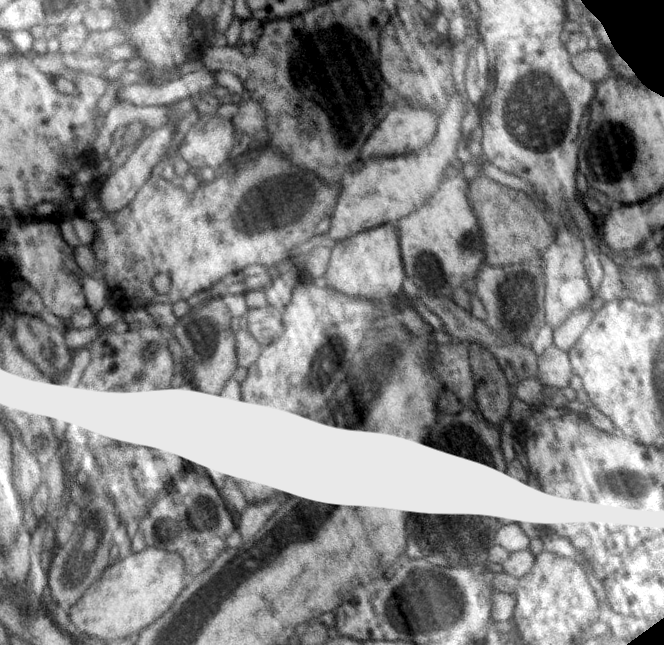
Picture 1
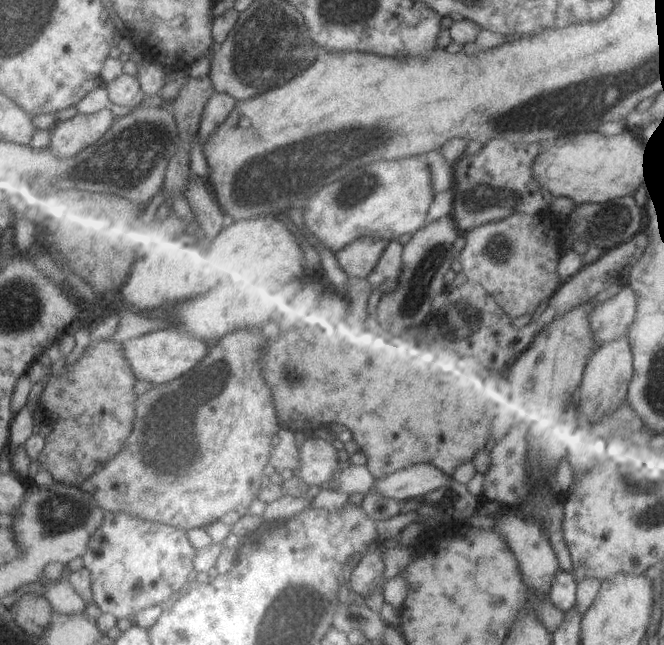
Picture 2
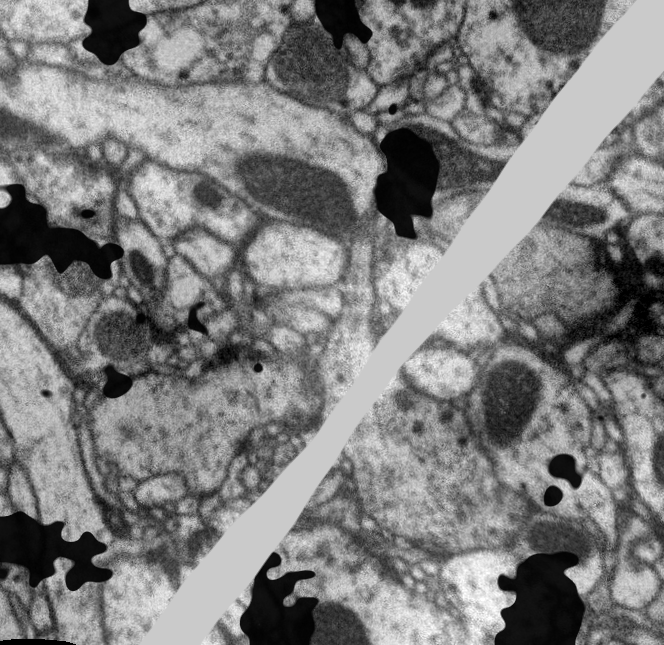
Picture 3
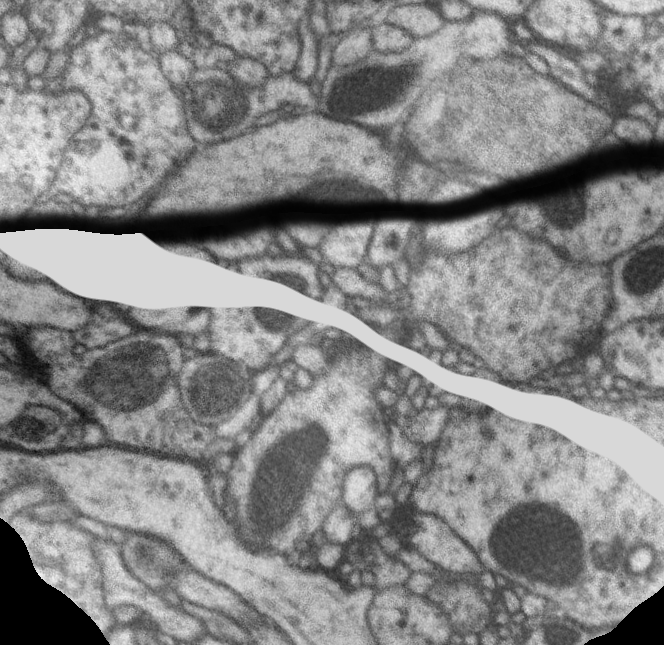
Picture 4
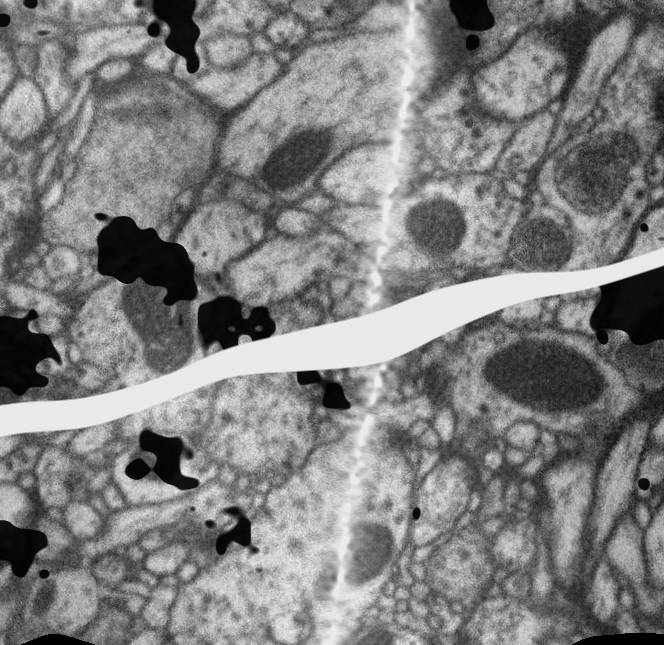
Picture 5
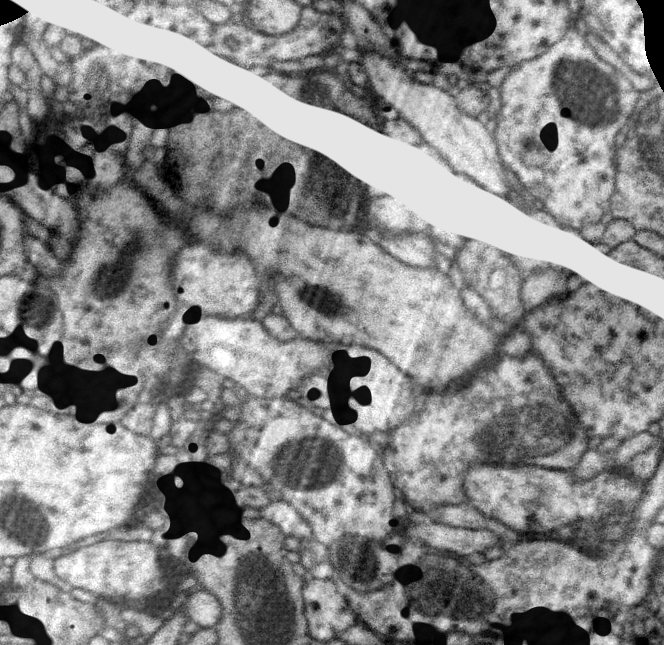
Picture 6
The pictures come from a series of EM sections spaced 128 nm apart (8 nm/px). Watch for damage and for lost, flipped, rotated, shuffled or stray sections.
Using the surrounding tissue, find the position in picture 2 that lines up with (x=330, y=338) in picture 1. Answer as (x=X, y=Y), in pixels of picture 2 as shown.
(x=311, y=220)

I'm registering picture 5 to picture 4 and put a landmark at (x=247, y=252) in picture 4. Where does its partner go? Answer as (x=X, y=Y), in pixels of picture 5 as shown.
(x=454, y=171)

